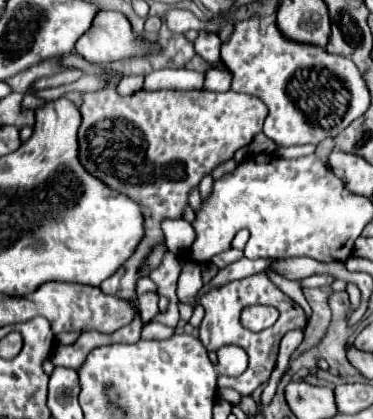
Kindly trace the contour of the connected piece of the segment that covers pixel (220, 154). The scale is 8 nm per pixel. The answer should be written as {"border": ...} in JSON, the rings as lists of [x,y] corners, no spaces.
{"border":[[[115,86],[101,90],[101,92],[85,92],[83,104],[81,104],[81,128],[79,128],[79,160],[99,180],[109,184],[113,190],[125,192],[133,196],[133,200],[139,200],[143,212],[145,212],[145,228],[147,236],[139,244],[133,258],[127,260],[123,268],[117,270],[109,280],[101,284],[101,290],[105,294],[123,298],[123,300],[137,300],[135,284],[141,278],[141,266],[145,258],[151,254],[151,250],[165,242],[161,222],[171,218],[179,220],[183,218],[183,212],[189,204],[189,194],[195,190],[203,176],[211,174],[213,168],[219,164],[233,160],[235,152],[247,144],[263,130],[263,122],[267,118],[269,110],[267,106],[253,96],[237,94],[233,90],[229,92],[209,92],[209,90],[155,90],[155,92],[135,92],[133,96],[119,96]]]}

